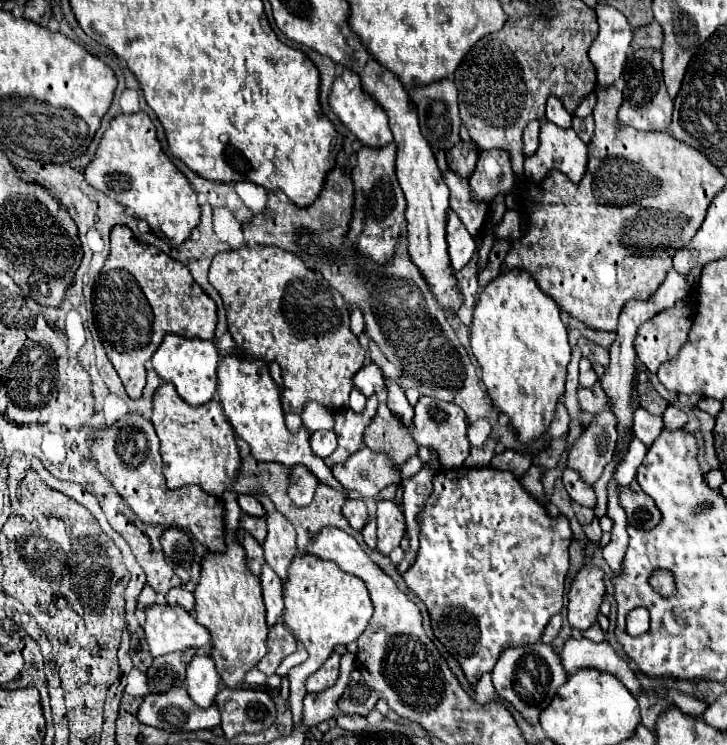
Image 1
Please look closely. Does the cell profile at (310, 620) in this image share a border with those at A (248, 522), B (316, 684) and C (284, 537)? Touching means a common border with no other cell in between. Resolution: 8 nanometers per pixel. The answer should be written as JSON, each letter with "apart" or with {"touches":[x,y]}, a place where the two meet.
{"A":"apart","B":{"touches":[315,671]},"C":{"touches":[289,566]}}

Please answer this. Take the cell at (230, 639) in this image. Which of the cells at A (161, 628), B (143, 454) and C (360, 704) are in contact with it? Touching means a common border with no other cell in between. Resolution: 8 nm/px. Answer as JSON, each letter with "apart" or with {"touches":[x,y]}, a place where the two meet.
{"A":{"touches":[203,627]},"B":{"touches":[225,529]},"C":"apart"}

